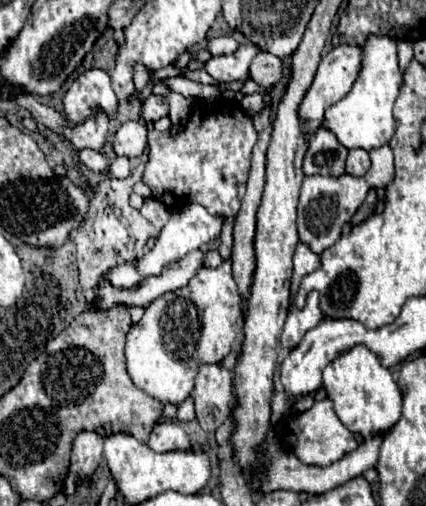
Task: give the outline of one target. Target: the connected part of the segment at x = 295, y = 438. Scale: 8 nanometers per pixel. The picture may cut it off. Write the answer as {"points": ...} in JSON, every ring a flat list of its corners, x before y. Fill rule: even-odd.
{"points":[[329,398,315,402,313,408,289,420,289,434,285,436,285,446,303,462,311,466,329,466,335,460,341,460,347,452,357,448,355,436,341,424,333,410,333,402]]}

